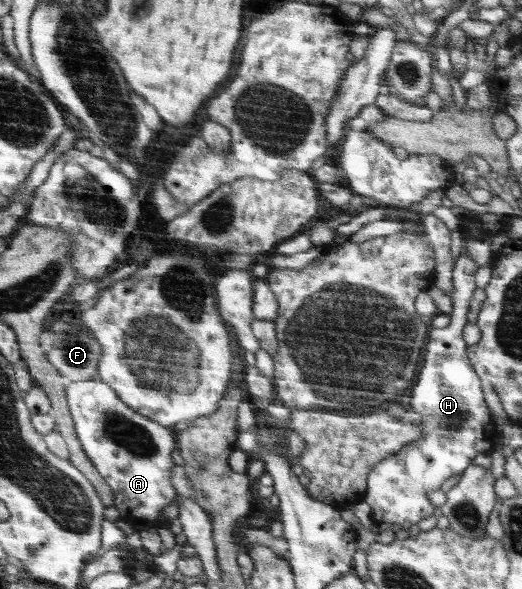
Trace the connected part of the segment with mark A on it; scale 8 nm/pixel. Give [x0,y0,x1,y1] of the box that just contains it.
[66,380,176,532]

